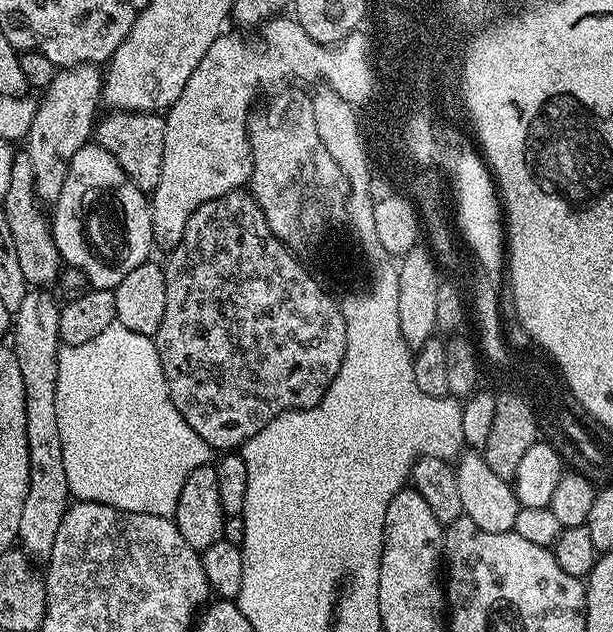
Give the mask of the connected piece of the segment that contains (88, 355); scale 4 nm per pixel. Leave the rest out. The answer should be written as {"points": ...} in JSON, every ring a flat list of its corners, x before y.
{"points":[[120,324,109,325,96,335,96,339,88,339,88,343,79,345,62,345,58,351,58,370,56,371,56,419,60,422,60,443,64,443,64,472,68,475,68,487,71,498,92,503,104,503,108,507,116,507,120,511,132,511,144,515,160,515,173,518,174,504,180,499,180,491,184,487,184,479,196,471,196,467,207,464,211,460,212,450,188,423,184,423,184,415,176,411,172,399,168,395,168,383,164,379,164,371,160,367,160,355,154,345,153,337,136,335,136,331,128,331,128,327]]}

